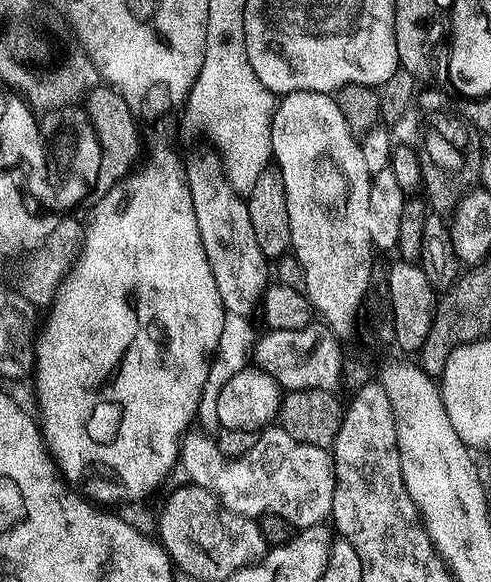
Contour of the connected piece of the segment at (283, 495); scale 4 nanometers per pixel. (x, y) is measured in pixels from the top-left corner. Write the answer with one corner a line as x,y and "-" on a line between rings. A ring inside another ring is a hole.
271,426
261,433
250,452
230,459
218,448
217,439
197,431
183,439
180,466
188,470
190,483
217,496
228,510
251,518
276,514
298,530
331,519
334,458
327,449
296,442
292,434

